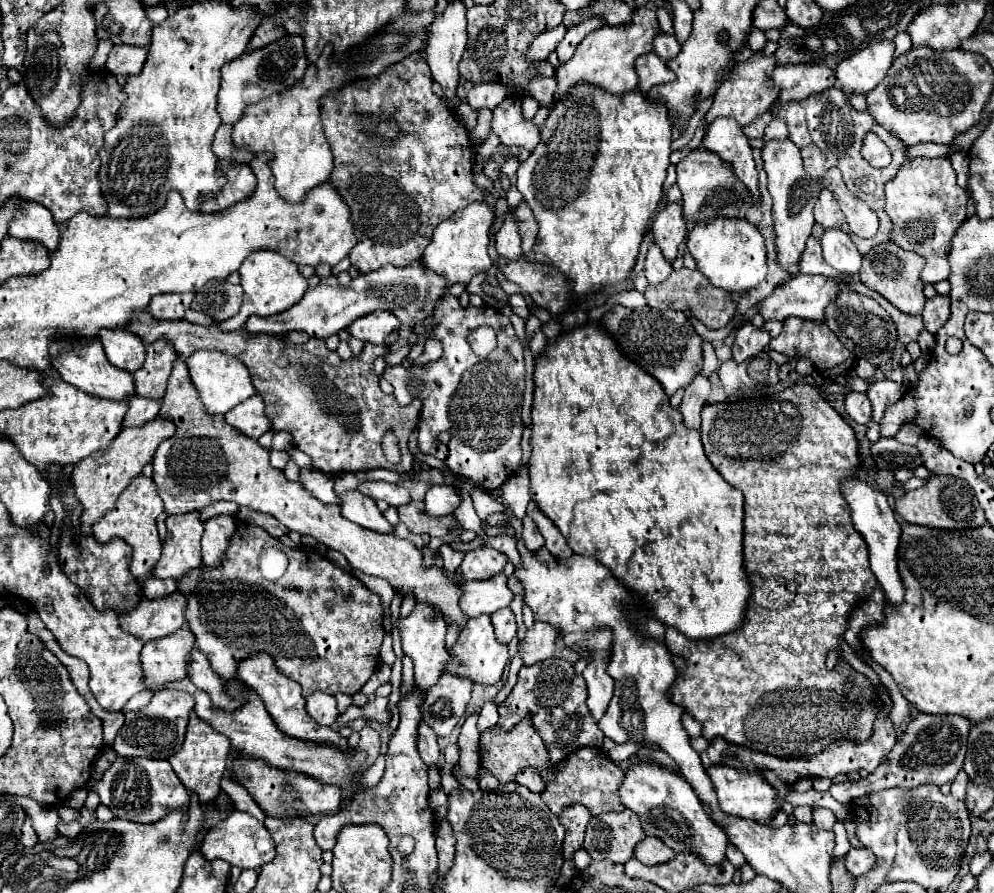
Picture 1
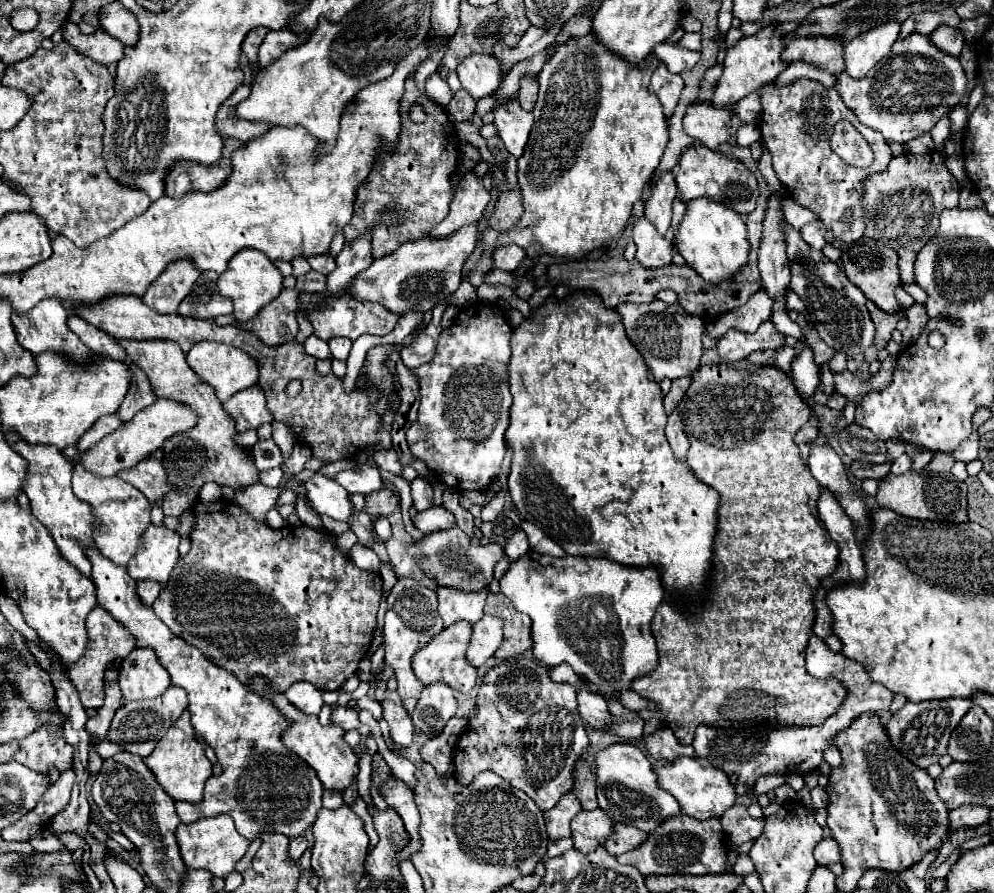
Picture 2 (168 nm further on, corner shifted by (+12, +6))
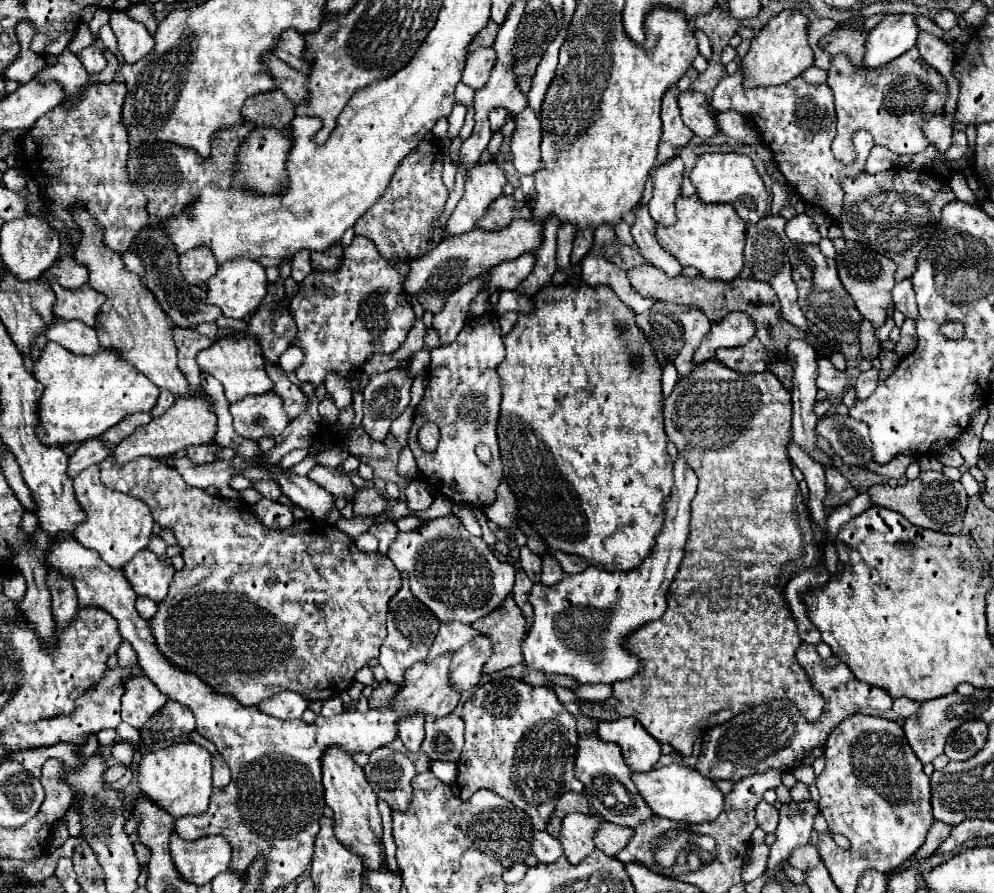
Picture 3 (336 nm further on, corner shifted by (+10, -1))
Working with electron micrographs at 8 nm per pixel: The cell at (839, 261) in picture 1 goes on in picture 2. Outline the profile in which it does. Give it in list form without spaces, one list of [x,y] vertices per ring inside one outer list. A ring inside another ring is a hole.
[[[813,221],[813,223],[807,223],[803,229],[801,229],[801,237],[811,245],[811,249],[817,249],[821,251],[825,247],[825,233],[827,233],[827,227],[821,223],[821,221]]]

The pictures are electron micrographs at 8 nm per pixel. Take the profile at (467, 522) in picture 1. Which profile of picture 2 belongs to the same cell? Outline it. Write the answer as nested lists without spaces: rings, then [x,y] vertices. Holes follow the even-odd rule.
[[[439,505],[439,507],[431,507],[423,513],[417,513],[413,523],[421,533],[427,535],[433,531],[443,531],[443,529],[455,527],[455,515],[451,511],[447,511],[443,505]]]

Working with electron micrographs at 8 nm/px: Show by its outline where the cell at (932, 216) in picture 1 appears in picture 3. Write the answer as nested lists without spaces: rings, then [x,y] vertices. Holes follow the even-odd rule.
[[[891,168],[875,176],[861,172],[859,176],[839,178],[845,192],[841,218],[837,226],[843,230],[843,240],[855,240],[871,246],[875,252],[889,256],[895,264],[895,280],[911,278],[919,252],[927,246],[931,232],[941,216],[941,208],[955,200],[949,182],[931,172],[909,172]]]

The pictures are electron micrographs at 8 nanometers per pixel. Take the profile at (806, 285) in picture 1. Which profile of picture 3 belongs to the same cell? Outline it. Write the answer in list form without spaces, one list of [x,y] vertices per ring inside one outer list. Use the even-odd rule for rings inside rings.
[[[733,312],[725,316],[721,322],[715,322],[711,326],[709,336],[705,336],[703,344],[697,348],[693,356],[693,364],[701,364],[709,360],[717,348],[741,346],[741,344],[747,344],[751,338],[753,338],[753,324],[749,324],[749,318]],[[703,352],[707,354],[707,358],[701,358]]]

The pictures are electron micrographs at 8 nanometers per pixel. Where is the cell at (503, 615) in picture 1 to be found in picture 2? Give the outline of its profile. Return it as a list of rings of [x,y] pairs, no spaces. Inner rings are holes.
[[[483,615],[473,625],[473,635],[471,635],[467,659],[475,667],[481,667],[499,649],[501,641],[503,641],[503,621],[499,617]]]

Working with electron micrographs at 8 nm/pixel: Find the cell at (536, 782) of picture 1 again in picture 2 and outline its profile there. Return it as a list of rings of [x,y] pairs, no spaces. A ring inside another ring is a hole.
[[[509,659],[485,675],[485,681],[477,693],[477,707],[479,711],[475,719],[467,723],[453,749],[455,779],[461,785],[469,785],[477,773],[489,769],[509,781],[515,789],[525,791],[541,811],[551,809],[559,797],[573,787],[573,765],[589,747],[589,737],[577,711],[575,685],[551,681],[549,667],[543,663],[539,665],[537,659]]]

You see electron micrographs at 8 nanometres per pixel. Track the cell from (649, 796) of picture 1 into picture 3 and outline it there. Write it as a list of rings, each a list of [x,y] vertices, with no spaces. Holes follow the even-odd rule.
[[[595,732],[593,734],[579,734],[575,776],[583,782],[589,804],[607,822],[635,828],[641,820],[647,820],[653,814],[649,812],[649,806],[645,804],[645,800],[641,800],[641,796],[637,796],[637,788],[633,788],[633,782],[631,782],[631,770],[623,762],[625,760],[621,756],[621,748],[615,742],[605,742]]]

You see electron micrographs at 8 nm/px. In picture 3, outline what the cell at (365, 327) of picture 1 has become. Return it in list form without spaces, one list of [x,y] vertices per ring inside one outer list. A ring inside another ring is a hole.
[[[355,236],[351,246],[345,248],[339,270],[329,272],[313,270],[299,284],[299,290],[291,298],[289,306],[297,326],[293,346],[299,346],[305,356],[301,366],[295,370],[297,380],[307,382],[311,386],[321,386],[325,382],[325,376],[331,372],[345,378],[351,372],[359,372],[363,364],[375,354],[391,356],[405,342],[415,322],[415,312],[411,304],[405,300],[407,296],[403,292],[403,280],[407,278],[407,274],[409,274],[409,260],[387,260],[385,256],[379,254],[377,246],[363,236]]]

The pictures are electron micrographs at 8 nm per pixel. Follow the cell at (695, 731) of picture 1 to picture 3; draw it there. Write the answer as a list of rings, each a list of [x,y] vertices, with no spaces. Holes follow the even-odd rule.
[[[577,684],[577,686],[571,688],[571,692],[579,700],[605,702],[605,698],[611,694],[611,686],[607,686],[607,684]]]

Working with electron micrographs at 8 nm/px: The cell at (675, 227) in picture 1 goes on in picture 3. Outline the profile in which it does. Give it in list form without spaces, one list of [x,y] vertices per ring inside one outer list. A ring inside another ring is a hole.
[[[675,156],[673,160],[661,164],[653,172],[653,198],[649,200],[651,218],[657,224],[673,224],[675,220],[675,198],[679,196],[683,180],[683,160]]]

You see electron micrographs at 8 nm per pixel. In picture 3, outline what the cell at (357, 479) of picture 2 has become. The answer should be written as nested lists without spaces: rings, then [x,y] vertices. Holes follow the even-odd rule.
[[[313,466],[311,472],[307,474],[317,486],[325,488],[333,496],[347,496],[353,498],[355,486],[351,484],[349,474],[341,474],[337,468],[327,468],[327,466]]]

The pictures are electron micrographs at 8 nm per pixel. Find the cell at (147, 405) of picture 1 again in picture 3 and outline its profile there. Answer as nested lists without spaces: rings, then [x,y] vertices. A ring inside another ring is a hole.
[[[87,440],[69,458],[69,468],[67,468],[69,478],[75,478],[81,470],[85,470],[91,464],[99,464],[101,460],[105,460],[105,456],[109,456],[109,450],[101,446],[99,440]]]

